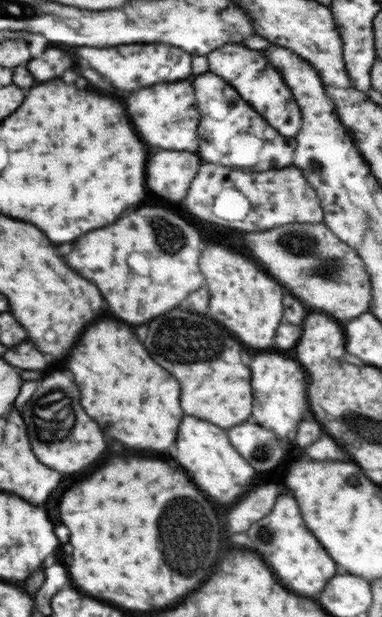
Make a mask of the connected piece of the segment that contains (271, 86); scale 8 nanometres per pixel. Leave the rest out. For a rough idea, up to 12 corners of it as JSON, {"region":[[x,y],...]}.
{"region":[[225,45],[206,55],[281,135],[301,112],[281,74],[259,51]]}

